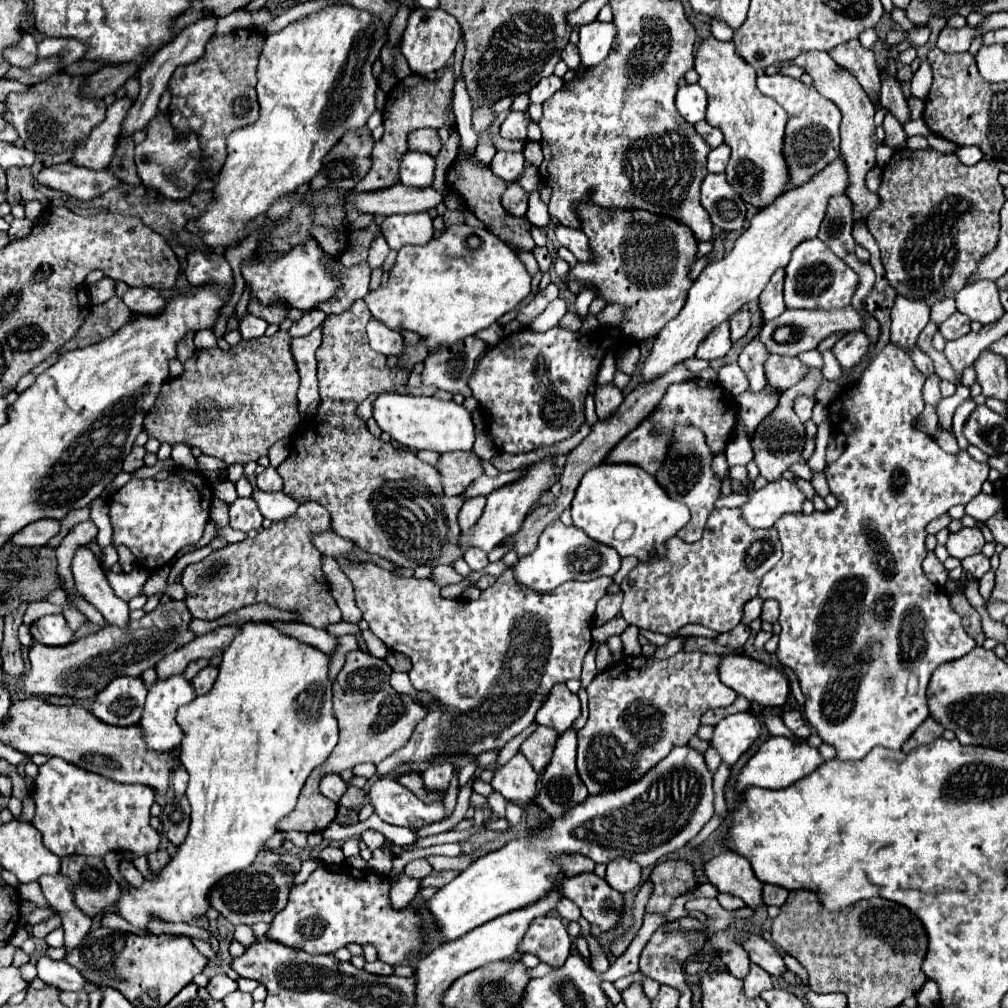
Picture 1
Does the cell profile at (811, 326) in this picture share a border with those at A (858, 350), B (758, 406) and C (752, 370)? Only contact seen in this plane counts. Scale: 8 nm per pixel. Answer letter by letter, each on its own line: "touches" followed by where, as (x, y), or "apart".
A: touches (852, 332)
B: apart
C: touches (763, 345)

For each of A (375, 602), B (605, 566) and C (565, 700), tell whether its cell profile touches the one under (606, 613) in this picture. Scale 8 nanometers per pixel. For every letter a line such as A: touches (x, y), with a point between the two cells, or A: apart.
A: touches (596, 606)
B: apart
C: apart

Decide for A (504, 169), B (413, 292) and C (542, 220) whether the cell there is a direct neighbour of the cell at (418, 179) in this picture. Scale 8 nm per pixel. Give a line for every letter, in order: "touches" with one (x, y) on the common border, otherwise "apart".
A: apart
B: apart
C: apart

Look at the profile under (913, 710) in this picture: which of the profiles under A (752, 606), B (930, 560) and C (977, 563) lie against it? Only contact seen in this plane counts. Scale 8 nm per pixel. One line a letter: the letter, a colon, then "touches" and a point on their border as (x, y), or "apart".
A: touches (761, 605)
B: touches (926, 576)
C: apart

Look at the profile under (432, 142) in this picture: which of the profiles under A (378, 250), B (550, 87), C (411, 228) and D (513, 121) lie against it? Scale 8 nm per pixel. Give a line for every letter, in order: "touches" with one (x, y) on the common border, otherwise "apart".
A: apart
B: apart
C: apart
D: apart

